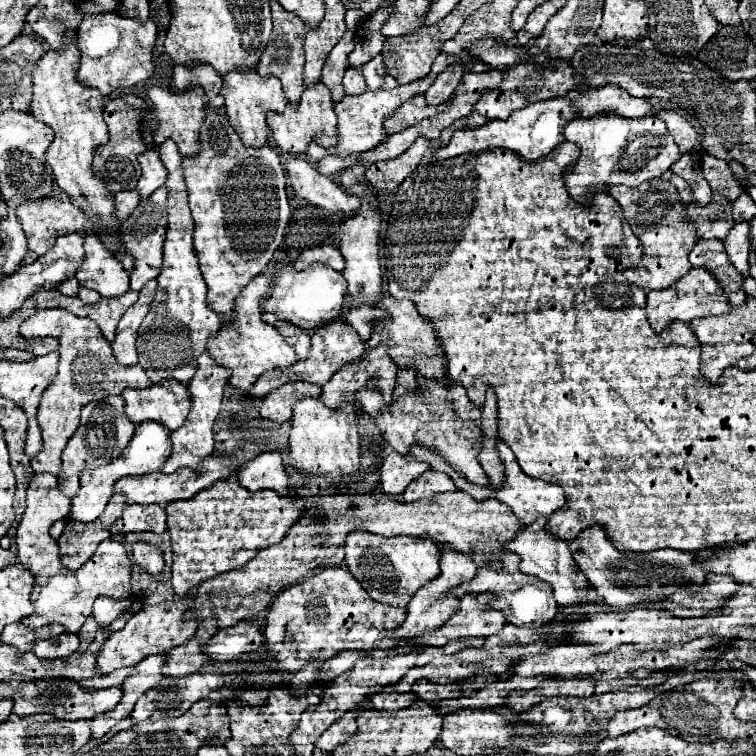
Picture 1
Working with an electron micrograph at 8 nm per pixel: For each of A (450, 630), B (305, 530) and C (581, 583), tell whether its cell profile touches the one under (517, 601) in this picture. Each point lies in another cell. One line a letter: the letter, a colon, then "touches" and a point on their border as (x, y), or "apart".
A: touches (478, 593)
B: touches (493, 559)
C: touches (532, 575)

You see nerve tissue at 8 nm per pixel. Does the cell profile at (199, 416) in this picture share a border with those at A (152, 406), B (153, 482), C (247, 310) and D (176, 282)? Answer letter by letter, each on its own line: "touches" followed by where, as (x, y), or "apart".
A: touches (188, 408)
B: touches (187, 466)
C: touches (219, 365)
D: touches (195, 366)

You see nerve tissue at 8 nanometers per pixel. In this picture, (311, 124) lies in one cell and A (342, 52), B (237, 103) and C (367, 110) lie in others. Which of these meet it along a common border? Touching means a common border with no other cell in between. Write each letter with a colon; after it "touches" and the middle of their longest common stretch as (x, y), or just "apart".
A: touches (329, 91)
B: touches (273, 111)
C: touches (336, 134)

